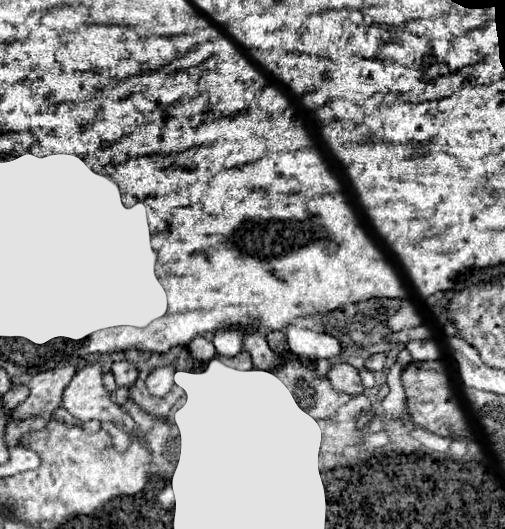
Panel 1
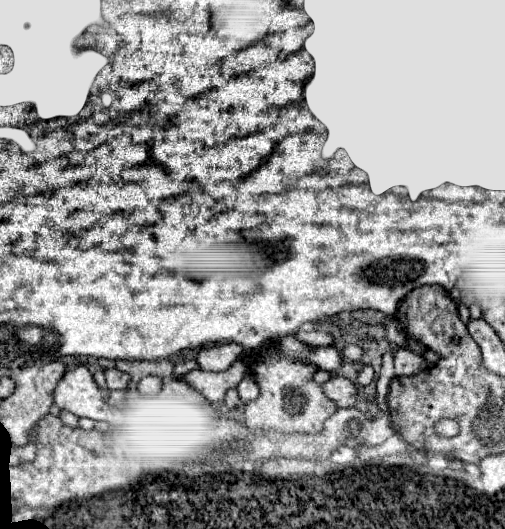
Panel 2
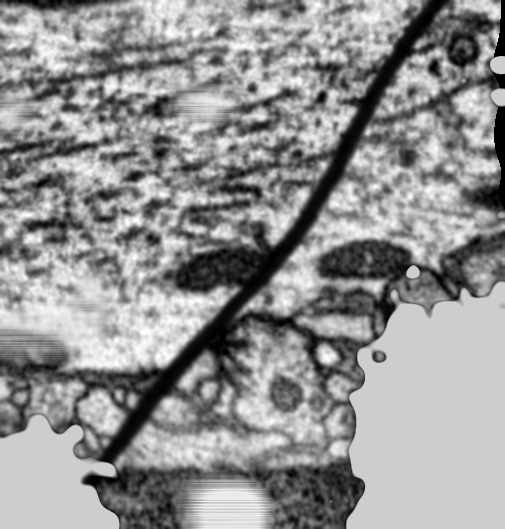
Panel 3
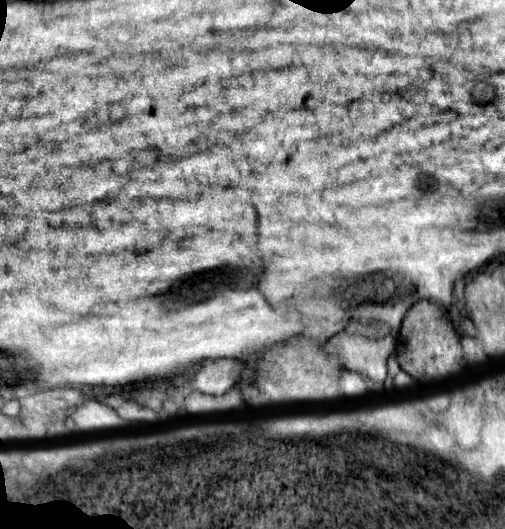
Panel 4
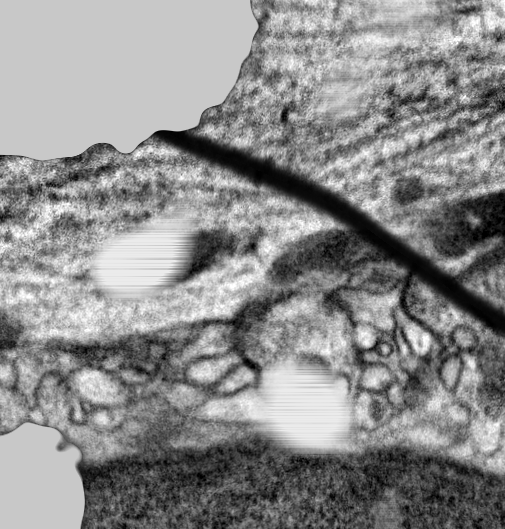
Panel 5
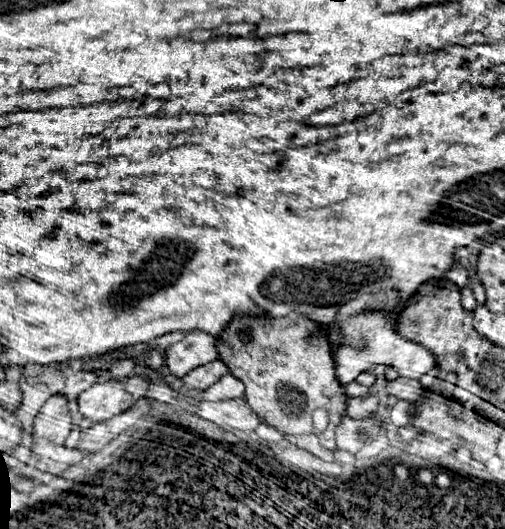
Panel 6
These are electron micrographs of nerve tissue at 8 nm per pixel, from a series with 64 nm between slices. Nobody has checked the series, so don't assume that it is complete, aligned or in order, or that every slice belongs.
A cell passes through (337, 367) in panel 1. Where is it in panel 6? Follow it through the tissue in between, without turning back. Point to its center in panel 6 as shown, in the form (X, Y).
(358, 409)

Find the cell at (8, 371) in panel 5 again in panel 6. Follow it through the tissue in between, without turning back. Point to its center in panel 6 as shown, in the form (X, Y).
(9, 394)

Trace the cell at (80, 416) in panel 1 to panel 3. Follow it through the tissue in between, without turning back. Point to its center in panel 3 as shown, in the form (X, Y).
(103, 415)

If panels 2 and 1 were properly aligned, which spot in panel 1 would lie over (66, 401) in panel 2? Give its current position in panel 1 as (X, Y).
(79, 404)

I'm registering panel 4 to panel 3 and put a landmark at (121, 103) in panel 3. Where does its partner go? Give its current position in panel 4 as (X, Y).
(116, 103)

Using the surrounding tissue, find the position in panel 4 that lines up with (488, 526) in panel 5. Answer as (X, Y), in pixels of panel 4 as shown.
(476, 524)

